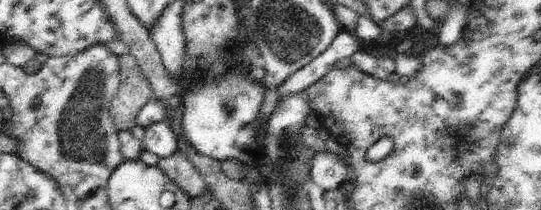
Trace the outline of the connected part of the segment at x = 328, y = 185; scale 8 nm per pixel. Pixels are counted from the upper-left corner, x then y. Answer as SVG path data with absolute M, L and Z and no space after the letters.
M324 151L324 153L314 155L312 167L310 171L306 171L306 175L310 177L312 183L320 185L324 191L334 191L342 183L346 183L346 173L348 173L346 169L348 167L338 155Z

